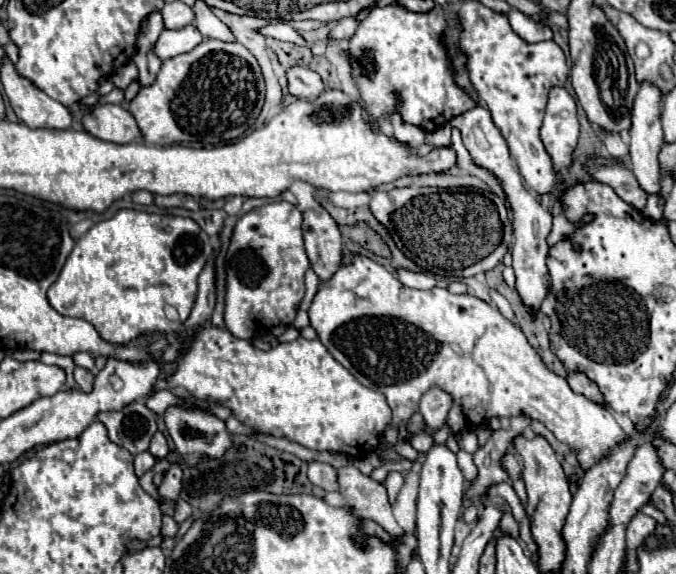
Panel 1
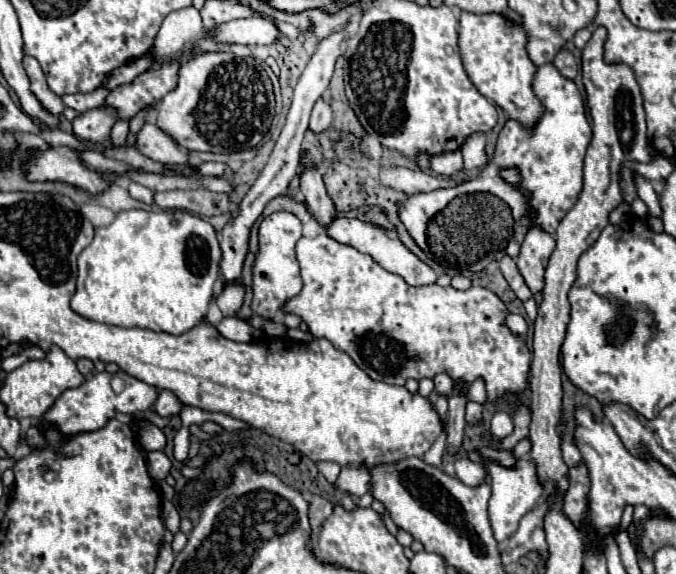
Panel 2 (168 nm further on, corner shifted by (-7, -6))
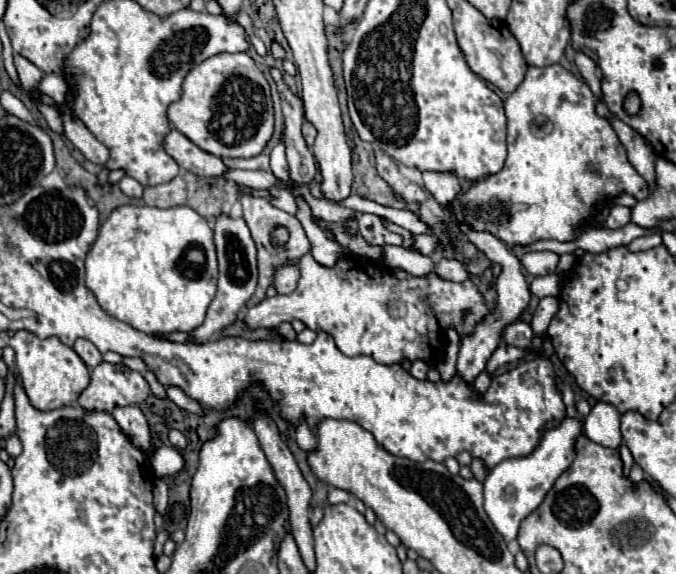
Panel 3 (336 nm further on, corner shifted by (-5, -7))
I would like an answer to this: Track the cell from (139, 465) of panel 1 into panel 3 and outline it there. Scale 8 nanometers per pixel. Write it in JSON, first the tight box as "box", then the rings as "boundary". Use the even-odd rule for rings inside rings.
{"box":[152,446,184,478],"boundary":[[[160,446],[152,454],[152,468],[154,468],[158,478],[172,476],[172,474],[180,472],[182,466],[184,466],[182,454],[174,446]]]}

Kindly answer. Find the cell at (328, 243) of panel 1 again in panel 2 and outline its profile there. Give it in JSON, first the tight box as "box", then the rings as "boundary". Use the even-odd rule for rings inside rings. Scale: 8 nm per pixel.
{"box":[300,163,336,227],"boundary":[[[308,163],[300,173],[300,191],[312,209],[312,217],[322,227],[326,227],[332,221],[332,215],[336,215],[336,209],[330,195],[326,193],[322,175],[314,163]]]}

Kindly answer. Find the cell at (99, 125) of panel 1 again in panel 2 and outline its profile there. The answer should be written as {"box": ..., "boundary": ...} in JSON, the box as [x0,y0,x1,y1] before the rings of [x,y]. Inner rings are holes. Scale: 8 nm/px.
{"box":[136,123,188,163],"boundary":[[[146,123],[138,133],[136,149],[146,157],[160,163],[188,163],[188,151],[180,149],[172,137],[168,137],[154,123]]]}

